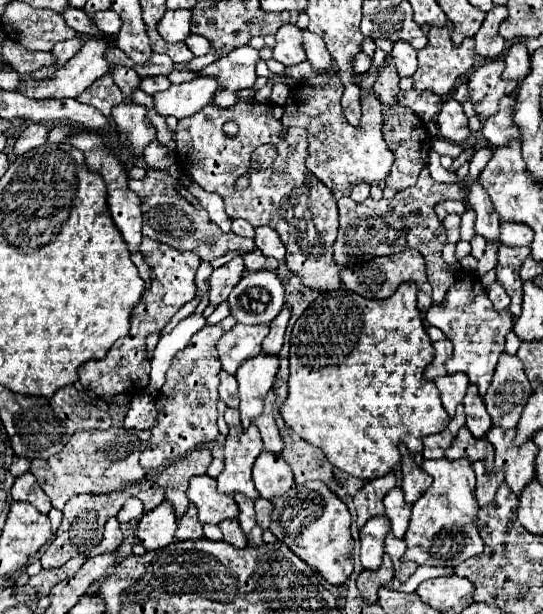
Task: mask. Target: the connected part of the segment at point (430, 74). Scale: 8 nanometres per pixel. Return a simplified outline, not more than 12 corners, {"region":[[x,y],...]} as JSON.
{"region":[[451,23],[431,27],[417,53],[415,89],[447,95],[473,65],[473,39],[451,43]]}

